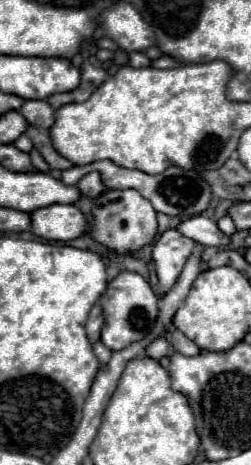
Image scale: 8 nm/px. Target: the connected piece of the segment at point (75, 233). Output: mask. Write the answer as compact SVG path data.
M51 204L31 214L31 228L41 238L67 242L83 236L89 230L89 222L73 204Z

